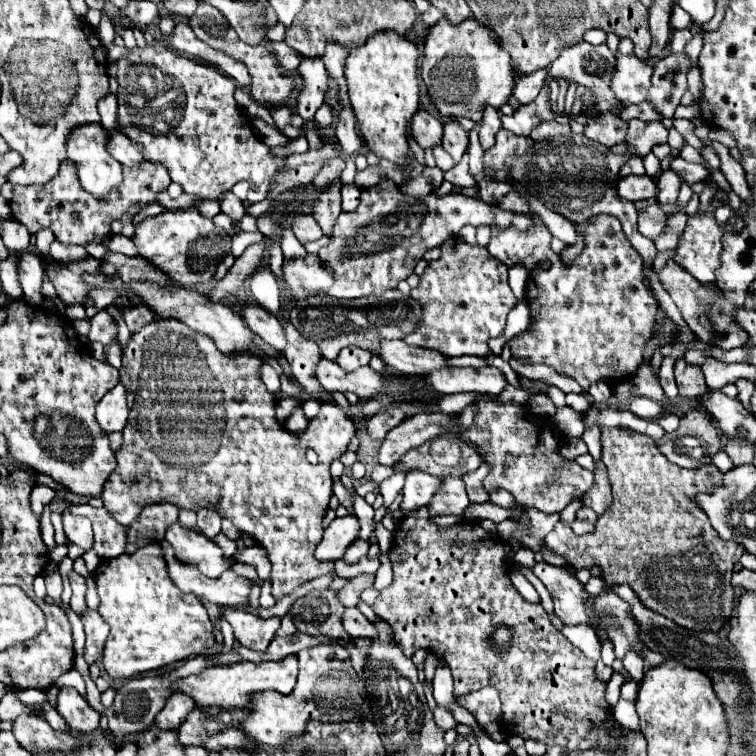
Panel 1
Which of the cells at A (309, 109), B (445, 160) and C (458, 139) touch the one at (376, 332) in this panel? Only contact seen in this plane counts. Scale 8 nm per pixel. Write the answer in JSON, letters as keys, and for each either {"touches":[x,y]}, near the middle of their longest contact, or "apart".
{"A":"apart","B":"apart","C":"apart"}

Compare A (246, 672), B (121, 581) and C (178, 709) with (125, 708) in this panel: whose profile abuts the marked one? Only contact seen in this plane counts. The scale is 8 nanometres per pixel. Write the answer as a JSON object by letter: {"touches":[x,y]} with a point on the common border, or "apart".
{"A":{"touches":[187,676]},"B":{"touches":[197,655]},"C":{"touches":[161,709]}}

